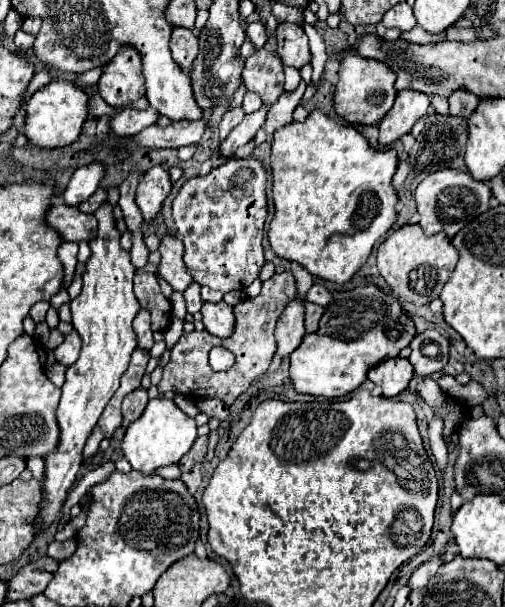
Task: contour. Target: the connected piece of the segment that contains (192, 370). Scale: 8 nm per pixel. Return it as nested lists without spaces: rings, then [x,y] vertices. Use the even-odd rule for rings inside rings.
[[[289,270],[281,272],[281,274],[273,274],[273,278],[269,278],[263,288],[261,294],[257,298],[247,298],[241,300],[235,308],[235,328],[233,334],[227,338],[217,338],[213,334],[209,334],[207,330],[193,330],[191,334],[183,334],[179,338],[179,342],[173,346],[171,350],[171,360],[165,364],[163,368],[163,378],[159,382],[159,392],[179,392],[191,400],[199,400],[199,398],[219,398],[223,400],[227,406],[231,406],[239,394],[243,394],[251,382],[259,376],[263,376],[267,372],[267,368],[271,366],[271,360],[277,352],[277,342],[275,342],[275,322],[281,316],[283,308],[287,302],[291,302],[297,296],[295,290],[295,280],[293,274]],[[213,346],[225,346],[229,352],[235,354],[235,364],[233,368],[229,368],[227,372],[215,372],[209,362],[207,362],[207,354]]]

